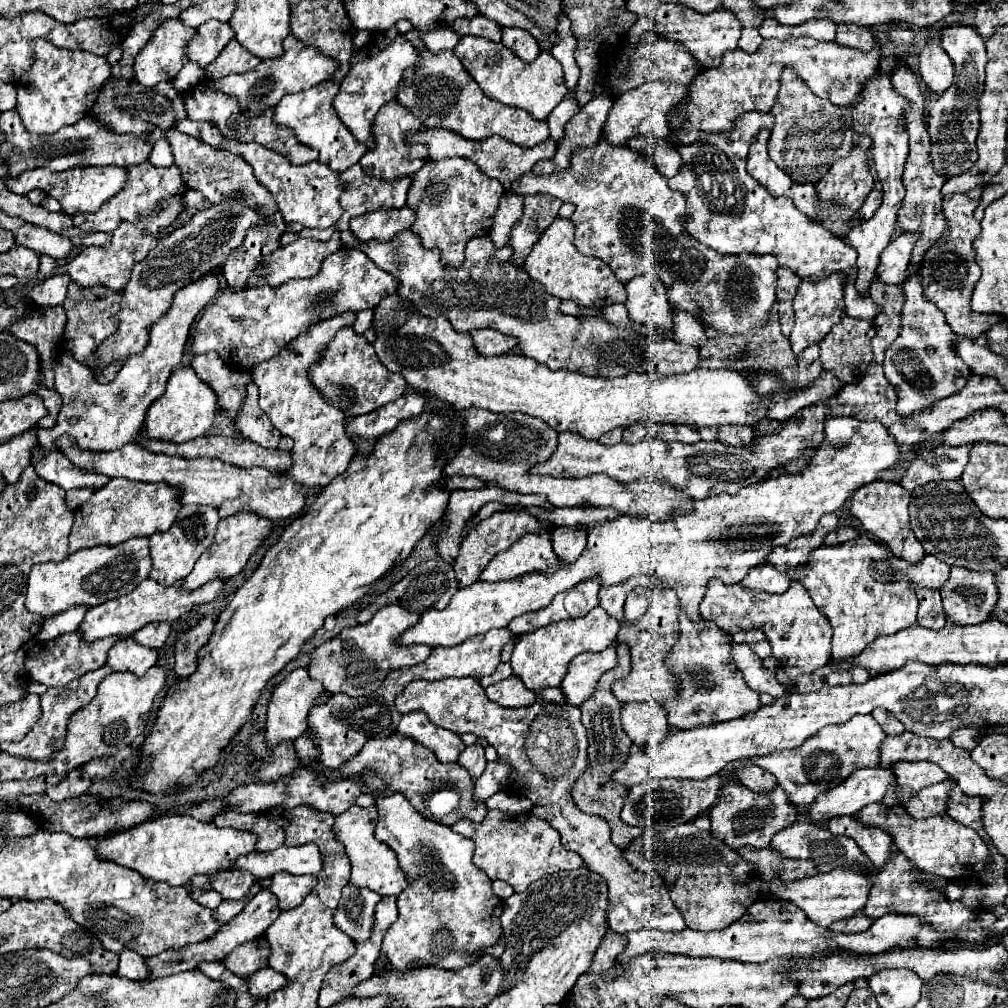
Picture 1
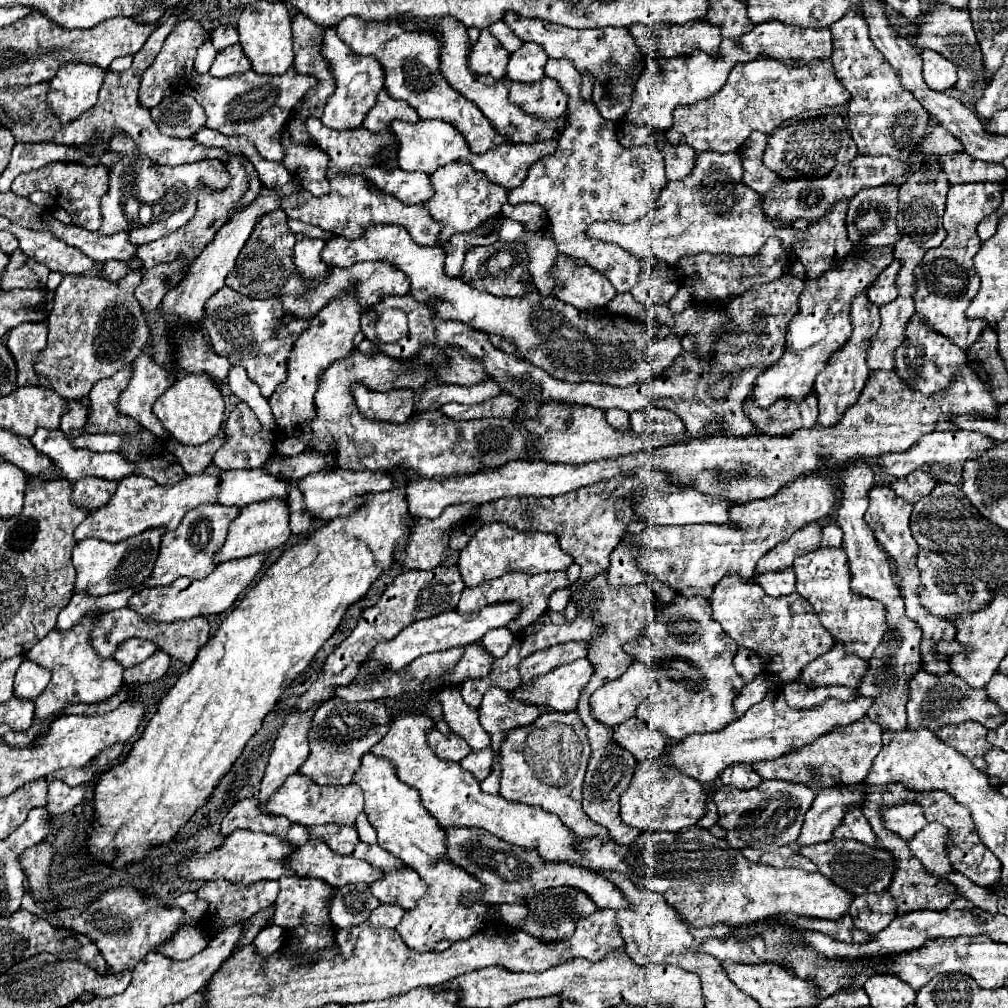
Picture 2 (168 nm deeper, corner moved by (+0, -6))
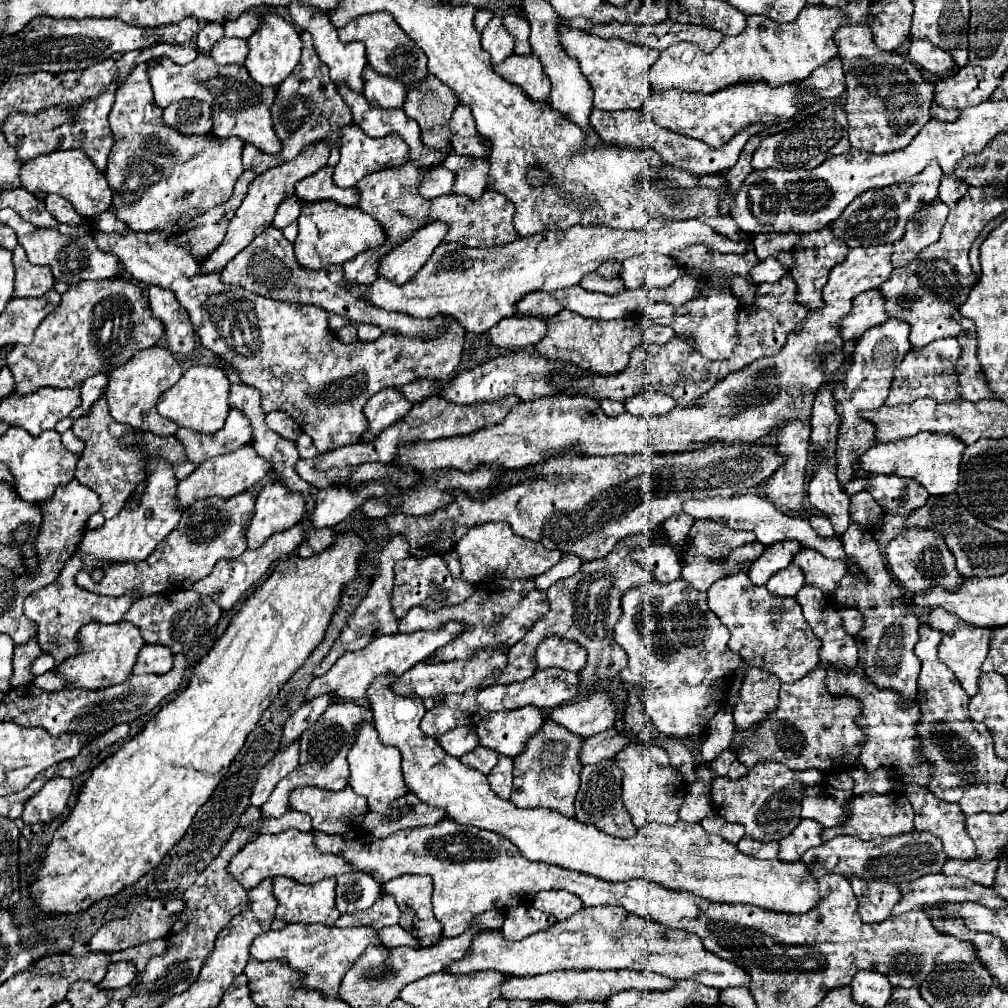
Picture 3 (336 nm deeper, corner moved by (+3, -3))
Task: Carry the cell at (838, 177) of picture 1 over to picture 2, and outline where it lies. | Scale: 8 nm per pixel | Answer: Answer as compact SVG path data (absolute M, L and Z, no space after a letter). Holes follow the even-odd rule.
M839 204L839 208L835 208L835 212L831 212L831 216L823 216L823 220L819 220L819 224L811 224L809 220L797 220L793 224L793 230L795 230L793 250L795 250L797 260L807 270L807 280L821 278L829 268L833 268L837 262L847 258L849 252L853 250L853 244L847 238L845 214L847 214L847 204Z

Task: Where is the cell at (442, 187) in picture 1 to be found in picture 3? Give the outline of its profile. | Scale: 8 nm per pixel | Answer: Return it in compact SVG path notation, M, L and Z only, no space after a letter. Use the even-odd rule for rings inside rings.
M450 153L442 167L450 169L454 173L454 195L466 195L470 199L478 199L486 191L488 181L488 159L476 159L468 155L456 155Z

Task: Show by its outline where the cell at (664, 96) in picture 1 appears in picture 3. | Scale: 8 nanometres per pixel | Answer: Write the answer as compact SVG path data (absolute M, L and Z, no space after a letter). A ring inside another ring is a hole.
M806 5L796 21L776 23L768 17L750 15L744 33L736 37L724 37L722 43L712 51L704 53L698 45L676 43L662 51L658 61L650 69L652 91L700 91L716 93L732 83L748 81L768 81L768 85L782 85L788 81L804 81L816 65L828 63L838 55L834 45L834 31L844 25L844 13L824 5Z

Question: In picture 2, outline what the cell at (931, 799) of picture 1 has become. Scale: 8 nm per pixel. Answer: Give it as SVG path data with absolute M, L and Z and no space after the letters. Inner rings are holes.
M915 802L885 808L881 812L881 818L885 828L903 840L911 840L927 824L927 820L923 818L923 810Z

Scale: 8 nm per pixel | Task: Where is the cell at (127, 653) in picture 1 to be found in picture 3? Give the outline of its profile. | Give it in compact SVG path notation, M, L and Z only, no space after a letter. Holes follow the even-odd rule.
M144 645L138 653L138 661L132 669L134 675L154 673L164 675L172 669L172 653L164 645Z

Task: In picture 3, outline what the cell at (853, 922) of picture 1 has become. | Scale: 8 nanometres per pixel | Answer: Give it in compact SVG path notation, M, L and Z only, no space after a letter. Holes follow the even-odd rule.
M850 877L850 881L854 885L856 899L858 899L858 913L864 923L872 925L872 923L880 923L892 917L892 909L902 897L898 885L882 883L882 881L866 883L856 877Z

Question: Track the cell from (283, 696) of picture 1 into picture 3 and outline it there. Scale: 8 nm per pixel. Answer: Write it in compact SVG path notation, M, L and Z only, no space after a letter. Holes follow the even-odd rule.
M294 741L292 745L286 745L284 749L280 749L274 759L262 767L256 785L252 789L252 797L250 797L250 805L254 807L262 807L268 801L270 791L276 787L276 783L286 777L292 769L296 769L298 765L298 753L300 753L300 745L298 741Z

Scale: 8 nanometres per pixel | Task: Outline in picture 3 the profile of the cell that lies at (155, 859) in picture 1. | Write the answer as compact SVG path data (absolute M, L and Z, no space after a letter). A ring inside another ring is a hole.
M296 829L278 833L278 835L258 835L248 845L244 845L244 849L240 849L240 853L236 853L236 857L232 857L232 861L228 863L228 873L232 873L244 889L256 887L266 877L274 879L284 875L284 877L296 879L298 883L316 883L324 877L338 877L348 871L350 871L350 865L344 859L340 861L340 857L320 853L314 847L312 833L302 833Z

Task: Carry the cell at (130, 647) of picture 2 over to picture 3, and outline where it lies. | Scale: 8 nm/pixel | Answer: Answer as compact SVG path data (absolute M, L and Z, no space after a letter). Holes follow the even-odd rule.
M88 623L80 629L78 639L82 643L82 651L76 657L70 657L64 663L60 663L58 673L72 687L86 687L86 689L104 689L124 683L132 673L136 655L144 647L142 635L138 627L132 623L112 623L112 625Z

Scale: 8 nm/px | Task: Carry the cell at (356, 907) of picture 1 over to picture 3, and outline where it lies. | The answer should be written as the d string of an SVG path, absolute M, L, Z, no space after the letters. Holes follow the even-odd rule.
M344 873L338 877L336 885L336 909L340 913L366 911L380 897L380 893L380 883L376 883L368 873Z

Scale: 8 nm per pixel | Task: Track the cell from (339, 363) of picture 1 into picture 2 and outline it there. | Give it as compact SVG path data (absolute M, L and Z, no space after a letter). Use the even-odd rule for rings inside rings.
M355 386L353 396L359 406L359 412L371 420L403 424L415 412L415 394L409 388L379 394L363 386Z

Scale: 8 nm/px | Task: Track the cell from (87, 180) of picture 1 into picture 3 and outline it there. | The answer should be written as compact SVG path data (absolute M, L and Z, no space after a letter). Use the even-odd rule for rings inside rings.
M80 149L54 151L26 161L20 169L20 181L22 187L28 189L30 193L44 191L68 199L76 209L76 213L80 213L86 221L94 221L94 217L98 217L100 213L104 213L104 209L112 205L112 189L108 187L104 173L100 173Z

